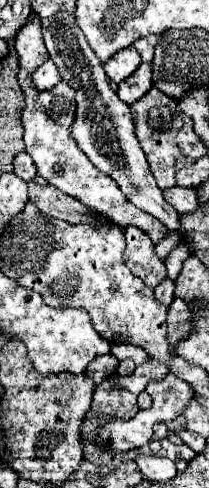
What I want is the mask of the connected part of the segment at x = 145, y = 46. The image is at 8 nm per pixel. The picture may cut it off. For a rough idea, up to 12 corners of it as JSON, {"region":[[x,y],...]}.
{"region":[[161,35],[137,39],[133,47],[145,63],[151,63],[153,49]]}

